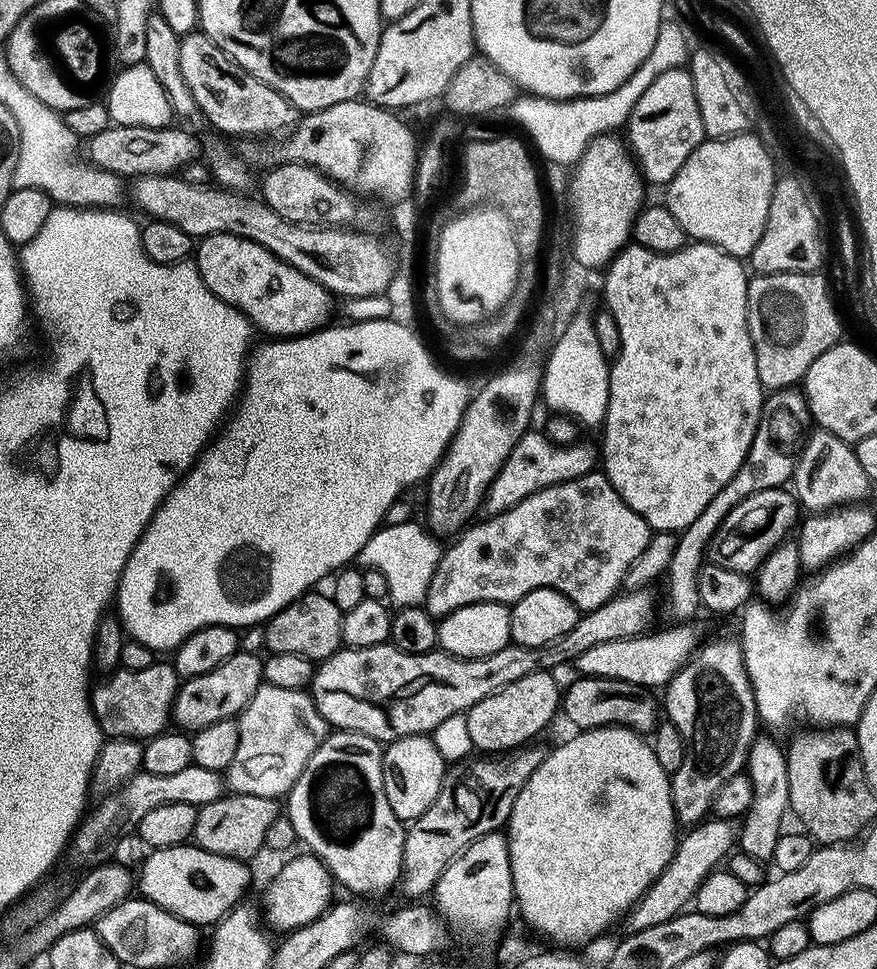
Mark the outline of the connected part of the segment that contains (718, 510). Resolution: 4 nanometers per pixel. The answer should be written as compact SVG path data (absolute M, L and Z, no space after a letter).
M795 387L776 390L765 399L760 407L760 421L754 430L754 438L750 442L750 450L734 478L714 494L710 506L690 522L682 535L677 539L674 558L670 562L666 573L668 580L668 604L677 621L688 622L693 619L696 608L701 607L700 595L696 589L696 574L700 571L700 565L705 563L706 553L712 543L712 535L718 530L718 526L742 502L742 498L750 498L750 494L758 494L758 490L770 490L771 488L783 488L789 483L796 469L796 457L806 439L804 427L810 424L808 411L808 399L803 391Z

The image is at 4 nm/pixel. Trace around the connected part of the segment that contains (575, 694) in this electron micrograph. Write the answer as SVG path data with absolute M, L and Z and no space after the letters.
M580 676L569 688L562 692L562 712L568 715L573 729L610 728L623 726L635 728L641 734L648 734L658 723L658 700L651 691L641 688L639 684L621 680L602 680L598 676Z

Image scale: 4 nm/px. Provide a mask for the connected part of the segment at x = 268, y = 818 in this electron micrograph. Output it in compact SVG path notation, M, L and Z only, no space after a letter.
M225 794L220 799L203 804L196 814L194 840L201 848L214 854L249 861L265 847L268 828L281 817L282 804L277 797Z

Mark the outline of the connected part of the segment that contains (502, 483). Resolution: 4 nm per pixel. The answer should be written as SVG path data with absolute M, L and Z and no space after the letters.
M528 430L506 458L500 472L488 487L483 498L483 511L488 516L496 516L500 512L510 510L522 498L530 498L538 490L546 486L554 486L562 482L570 482L574 478L582 478L593 471L598 464L598 452L583 442L570 445L556 445L550 443L543 431Z

